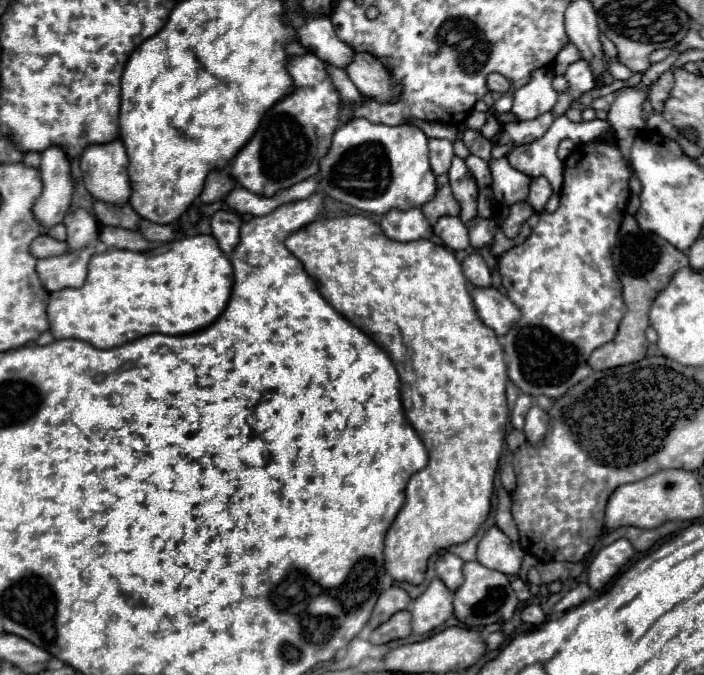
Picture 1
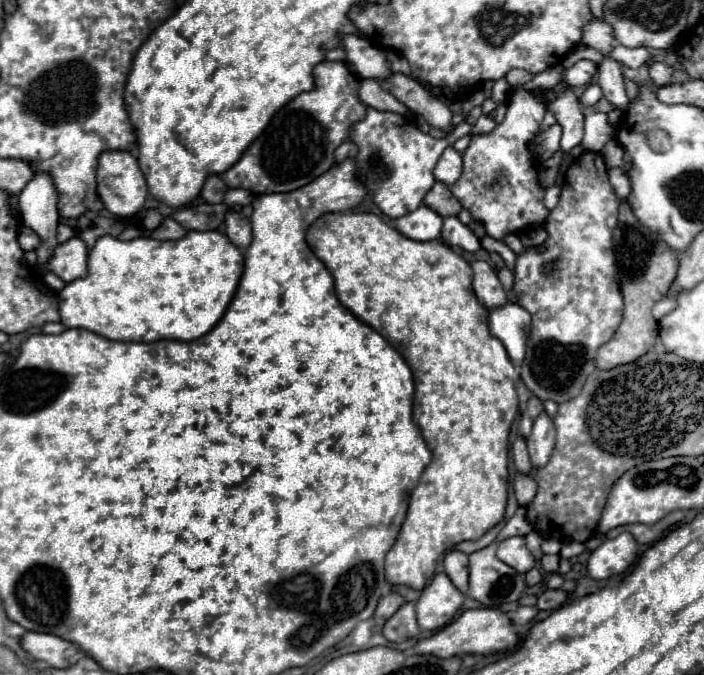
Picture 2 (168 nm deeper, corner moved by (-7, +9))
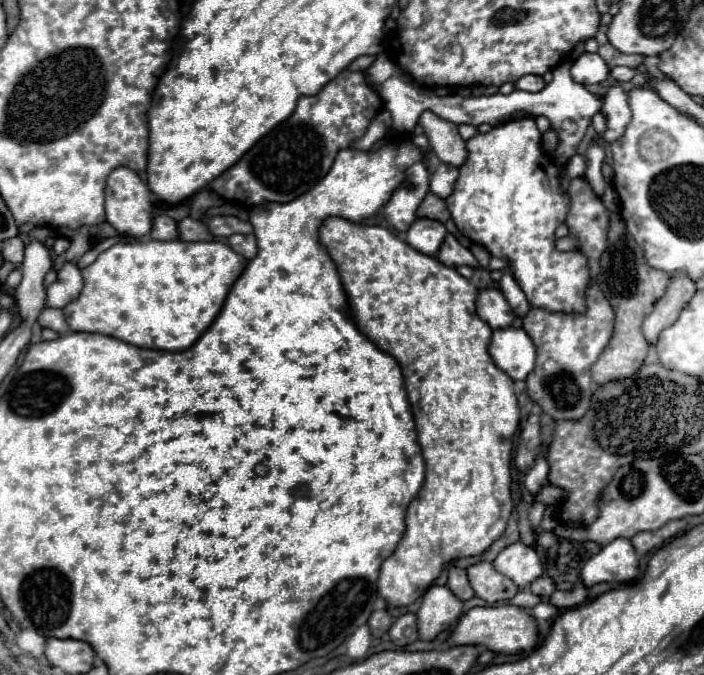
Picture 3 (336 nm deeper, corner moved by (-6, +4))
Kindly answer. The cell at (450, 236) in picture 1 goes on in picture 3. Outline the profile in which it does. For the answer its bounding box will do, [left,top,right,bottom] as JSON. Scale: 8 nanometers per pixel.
[437,234,479,268]

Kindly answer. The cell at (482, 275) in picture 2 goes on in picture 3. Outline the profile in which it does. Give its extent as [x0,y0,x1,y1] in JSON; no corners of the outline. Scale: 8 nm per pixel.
[477,288,515,330]

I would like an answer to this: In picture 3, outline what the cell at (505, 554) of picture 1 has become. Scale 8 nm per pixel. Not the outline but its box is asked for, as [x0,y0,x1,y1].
[493,542,543,588]

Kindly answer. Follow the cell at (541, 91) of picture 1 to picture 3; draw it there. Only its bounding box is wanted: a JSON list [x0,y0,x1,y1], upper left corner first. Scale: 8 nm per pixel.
[447,118,591,314]

